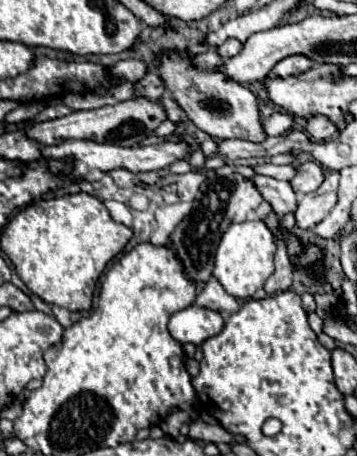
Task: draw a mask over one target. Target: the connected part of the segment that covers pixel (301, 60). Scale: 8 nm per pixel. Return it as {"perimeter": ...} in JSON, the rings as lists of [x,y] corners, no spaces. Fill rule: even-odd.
{"perimeter":[[[289,55],[285,59],[281,59],[281,63],[277,63],[273,67],[273,75],[277,77],[289,77],[289,75],[299,75],[309,71],[315,65],[313,59],[305,57],[305,55]]]}

